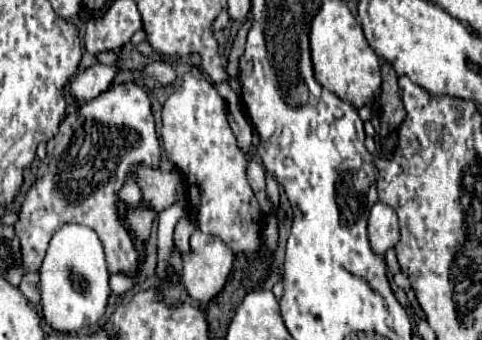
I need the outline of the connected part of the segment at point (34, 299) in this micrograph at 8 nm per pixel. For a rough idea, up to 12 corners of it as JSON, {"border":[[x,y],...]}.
{"border":[[38,273],[24,275],[20,291],[32,309],[40,305]]}

